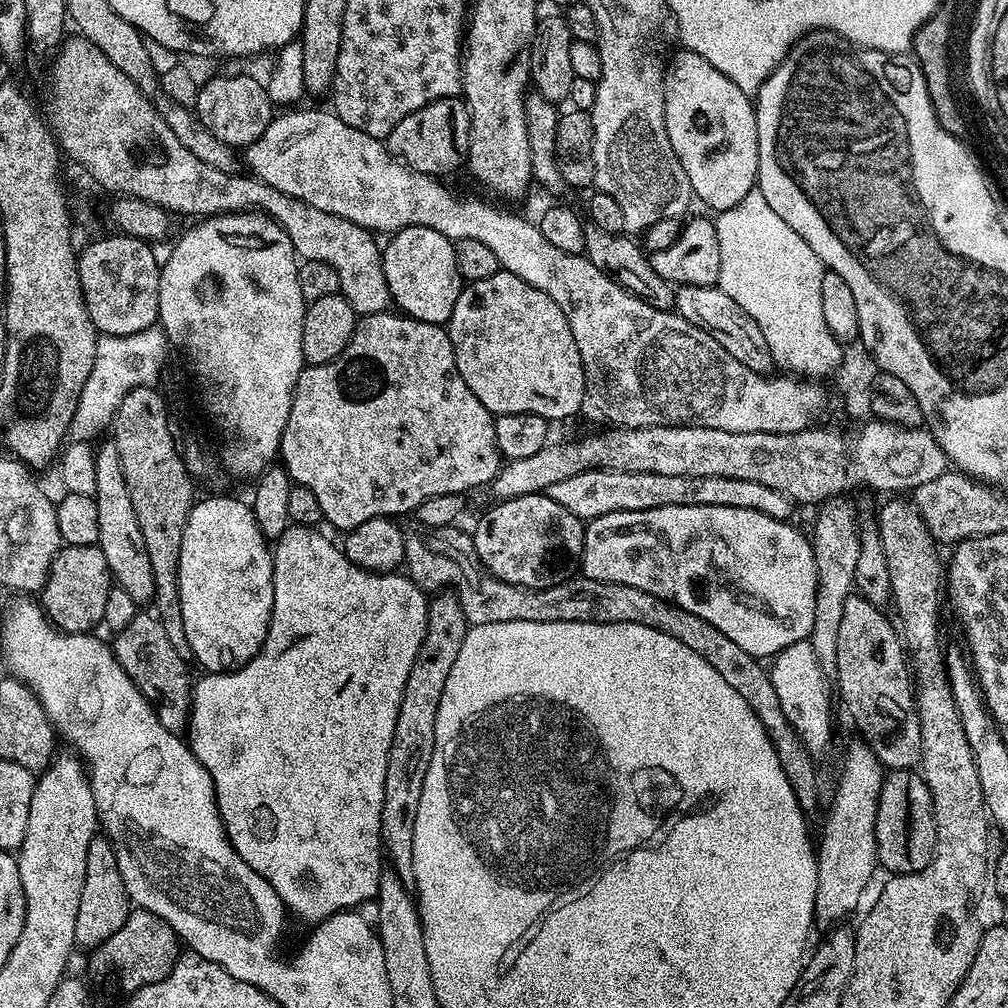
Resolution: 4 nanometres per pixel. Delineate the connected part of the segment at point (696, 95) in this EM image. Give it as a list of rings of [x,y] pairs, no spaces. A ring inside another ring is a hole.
[[[680,50],[669,59],[664,69],[664,117],[670,146],[674,146],[699,203],[701,200],[719,214],[738,206],[754,191],[758,184],[758,126],[753,101],[722,70],[714,70],[702,54]]]

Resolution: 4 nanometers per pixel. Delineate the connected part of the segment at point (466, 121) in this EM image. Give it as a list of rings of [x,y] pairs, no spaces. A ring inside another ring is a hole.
[[[463,99],[436,100],[432,104],[422,106],[422,110],[414,110],[386,138],[388,153],[415,172],[425,172],[428,176],[447,177],[447,172],[455,168],[463,169],[468,158],[470,142],[470,118],[468,106]]]

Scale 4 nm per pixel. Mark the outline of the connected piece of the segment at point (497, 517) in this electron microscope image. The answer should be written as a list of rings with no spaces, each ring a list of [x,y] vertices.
[[[535,492],[493,503],[493,508],[471,533],[478,558],[502,582],[527,588],[549,588],[577,575],[584,549],[585,521],[579,520],[554,498]]]

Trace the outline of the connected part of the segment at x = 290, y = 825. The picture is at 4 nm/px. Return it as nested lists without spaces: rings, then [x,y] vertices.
[[[292,524],[280,535],[279,540],[275,541],[274,547],[271,549],[272,577],[274,578],[274,606],[272,607],[272,621],[268,627],[264,645],[260,647],[256,657],[246,666],[242,666],[234,672],[204,674],[201,675],[201,680],[197,679],[195,681],[192,690],[192,713],[188,719],[188,730],[186,733],[186,743],[188,747],[192,749],[192,752],[198,758],[198,762],[202,762],[202,766],[206,766],[206,770],[214,782],[214,794],[216,795],[218,814],[224,823],[228,841],[234,846],[238,858],[242,858],[242,862],[246,862],[246,866],[250,866],[250,870],[262,874],[262,878],[266,878],[266,882],[270,882],[270,886],[274,886],[278,898],[282,898],[285,909],[287,909],[291,915],[293,912],[298,919],[305,920],[308,926],[318,925],[336,912],[347,912],[349,910],[359,909],[361,907],[359,904],[364,904],[367,900],[368,903],[375,901],[376,895],[378,894],[378,882],[380,881],[382,871],[382,865],[380,865],[380,860],[382,864],[380,827],[382,826],[382,798],[386,790],[386,762],[390,758],[390,742],[394,742],[394,725],[398,723],[398,706],[402,706],[402,690],[406,690],[406,678],[410,675],[410,666],[414,666],[414,658],[418,658],[418,650],[422,646],[422,638],[426,638],[429,602],[429,597],[426,595],[424,589],[418,587],[418,585],[412,581],[411,576],[401,574],[399,571],[367,572],[362,566],[350,562],[350,558],[346,558],[346,554],[343,550],[337,547],[337,545],[335,548],[322,533],[316,531],[320,530],[303,524]]]

